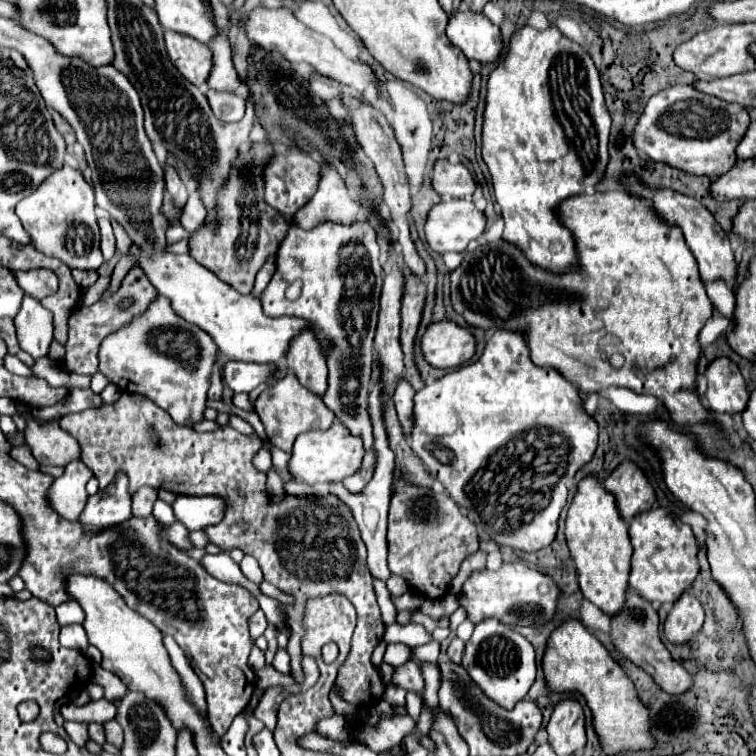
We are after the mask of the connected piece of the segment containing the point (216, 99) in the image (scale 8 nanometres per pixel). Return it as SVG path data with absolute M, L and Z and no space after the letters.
M208 91L208 101L214 111L214 115L222 121L240 121L244 117L244 99L240 95L232 93L218 93L218 91Z

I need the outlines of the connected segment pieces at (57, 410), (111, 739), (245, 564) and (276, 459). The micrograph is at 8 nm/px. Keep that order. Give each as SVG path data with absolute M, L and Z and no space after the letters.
M74 389L58 405L46 407L46 409L32 409L32 413L40 419L54 419L56 415L62 417L68 413L78 413L78 411L84 411L88 407L96 407L100 403L102 403L102 399L96 393L92 393L90 389Z
M116 719L106 721L104 723L104 731L106 731L106 741L120 747L122 745L122 727L116 723Z
M244 555L244 559L240 561L240 569L242 569L242 573L244 573L248 579L252 579L252 581L256 581L256 583L262 583L262 571L260 571L258 561L254 561L254 557Z
M272 447L270 455L272 455L272 463L274 463L274 467L276 467L278 471L286 471L286 469L288 469L288 461L290 461L290 455L288 455L288 453L280 451L278 447Z

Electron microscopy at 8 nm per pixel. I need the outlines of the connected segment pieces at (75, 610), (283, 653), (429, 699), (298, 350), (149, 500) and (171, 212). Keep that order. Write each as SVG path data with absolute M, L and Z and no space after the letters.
M66 601L66 603L62 603L62 605L58 605L56 607L56 615L58 615L58 623L62 625L62 627L66 627L66 625L74 625L74 623L78 623L78 625L82 625L84 623L84 611L82 611L82 607L76 603L76 601Z
M278 647L278 651L276 651L276 657L274 657L274 667L278 669L278 671L282 671L282 673L290 673L290 655L288 655L288 651L284 649L284 647Z
M424 663L422 673L424 673L424 681L426 681L426 703L432 709L438 705L438 689L442 683L438 663Z
M304 331L292 341L286 353L286 365L296 373L306 389L318 397L326 393L326 359L322 359L320 347L310 331Z
M150 487L138 489L138 493L132 495L132 513L134 516L146 517L147 514L151 514L156 497L158 497L156 489L150 489Z
M164 189L164 205L162 205L162 215L168 219L168 225L170 225L170 227L174 227L174 225L176 225L176 221L180 219L180 213L182 213L182 209L174 205L174 201L172 201L170 193Z

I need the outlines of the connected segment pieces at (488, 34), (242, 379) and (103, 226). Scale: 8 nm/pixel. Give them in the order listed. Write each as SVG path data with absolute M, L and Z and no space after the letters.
M456 11L448 23L448 39L468 57L478 63L496 63L502 55L504 43L500 29L494 27L486 15Z
M228 361L224 365L224 381L236 393L250 393L261 383L265 382L274 371L275 365L242 363Z
M100 217L98 225L100 225L100 233L102 233L102 241L100 241L102 255L106 261L110 261L116 253L116 239L114 239L114 231L110 225L110 217Z

